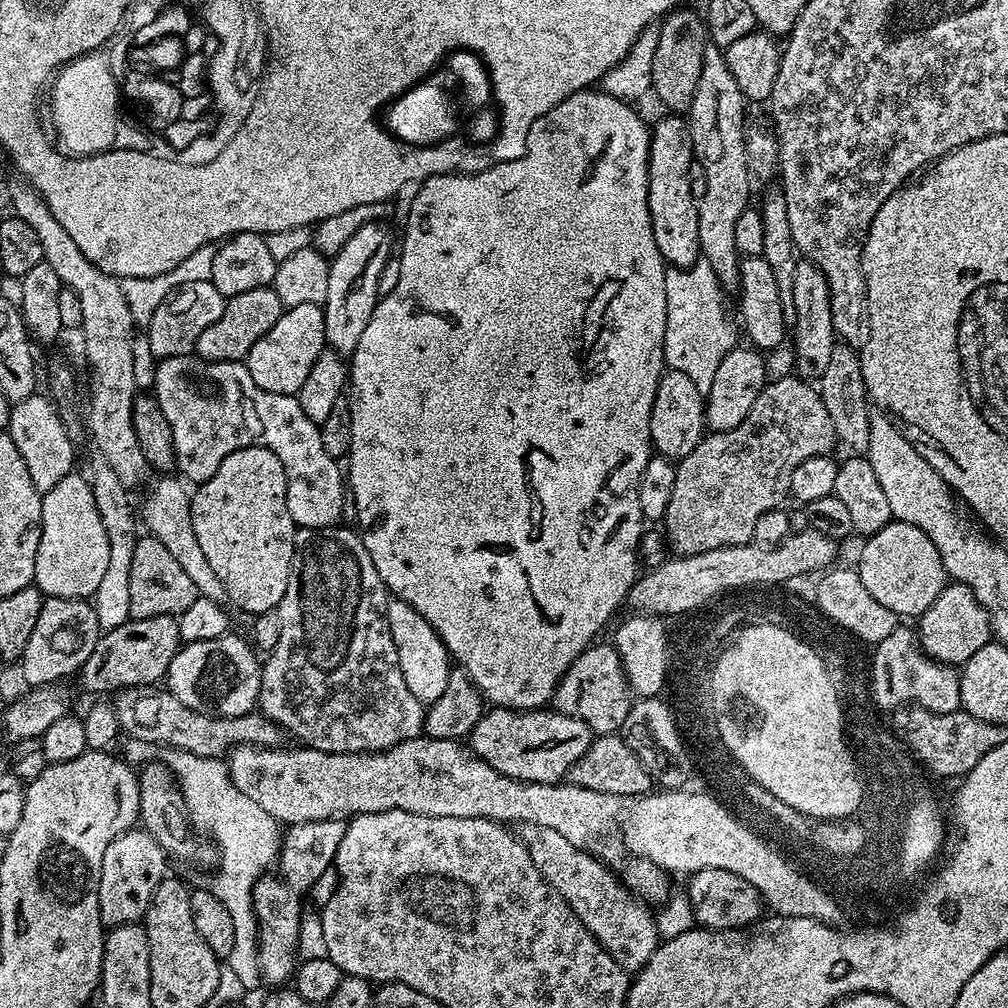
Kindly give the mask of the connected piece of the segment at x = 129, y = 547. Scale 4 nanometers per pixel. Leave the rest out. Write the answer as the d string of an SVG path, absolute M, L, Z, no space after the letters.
M91 453L90 458L90 483L92 486L94 500L96 506L98 506L98 512L101 520L103 520L103 526L106 530L106 536L108 536L108 546L110 546L110 559L108 567L105 571L105 575L98 585L97 590L92 597L92 605L95 610L95 616L98 618L99 626L103 631L117 628L120 625L124 625L128 619L131 619L130 612L130 565L133 562L134 546L138 539L138 531L136 532L136 524L138 528L138 520L134 518L134 512L130 504L131 496L128 489L121 481L118 474L115 474L114 470L110 467L110 462L106 458L102 457L100 453Z

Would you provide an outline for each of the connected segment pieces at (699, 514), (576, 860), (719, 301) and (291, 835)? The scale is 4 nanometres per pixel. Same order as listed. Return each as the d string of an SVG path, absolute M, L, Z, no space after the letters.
M791 375L769 379L758 398L754 398L750 414L746 414L738 426L725 432L709 431L698 446L676 464L674 491L670 493L670 506L666 506L662 527L677 557L749 543L754 537L754 526L758 526L758 518L789 499L790 474L794 474L798 462L827 456L833 451L832 447L837 447L834 422L830 422L830 414L826 414L826 402L822 402L819 391L799 375Z
M516 824L514 831L519 836L520 841L526 846L538 874L551 886L560 897L574 910L574 914L594 934L594 938L618 962L618 966L625 972L632 974L641 968L648 961L650 954L654 952L658 943L658 933L656 930L656 921L653 913L648 913L649 909L643 903L640 903L614 873L610 872L595 855L586 850L576 848L558 830L550 830L550 826L538 826L537 824Z
M706 259L688 268L669 267L666 278L666 334L664 362L669 369L686 374L702 393L708 393L718 371L718 362L734 346L732 328L724 317L725 293Z
M343 819L319 820L305 824L291 825L283 833L280 842L278 869L280 880L275 880L272 874L265 875L252 888L252 909L256 915L258 929L258 947L256 963L263 983L268 986L280 986L284 979L293 975L298 963L296 942L300 932L300 899L307 888L316 884L316 879L324 871L333 867L336 851L342 842L342 834L346 834L347 823Z

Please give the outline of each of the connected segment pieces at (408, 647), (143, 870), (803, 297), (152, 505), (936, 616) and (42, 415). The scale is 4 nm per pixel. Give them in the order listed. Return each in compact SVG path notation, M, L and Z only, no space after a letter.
M395 598L388 601L388 625L394 638L394 646L398 650L398 662L402 666L402 678L406 678L406 686L414 698L427 706L433 704L446 690L446 678L450 671L450 653L442 638L414 608L404 600Z
M129 830L114 838L114 842L106 846L106 854L102 854L102 870L98 878L100 921L108 928L143 921L150 898L154 898L154 890L158 890L158 882L166 878L167 859L164 847L146 831Z
M803 258L797 259L794 270L794 314L796 318L790 328L790 340L796 343L795 371L801 377L812 378L826 370L826 362L830 362L830 354L838 343L838 337L830 314L830 286L822 270Z
M172 474L161 475L164 476L161 480L153 482L152 489L149 490L148 497L144 500L143 527L145 524L148 527L145 529L155 536L158 542L162 542L162 546L166 546L166 550L170 550L170 554L174 554L174 559L177 560L178 566L182 566L182 570L186 570L186 575L194 578L194 586L199 595L217 602L223 601L225 594L222 582L218 578L218 574L214 574L210 562L206 562L206 554L202 554L202 546L198 546L198 538L194 535L189 489L184 489L185 485L175 475L173 475L174 477L168 475Z
M945 583L942 594L934 598L934 606L919 616L918 624L919 647L929 660L935 660L937 664L963 666L974 653L982 650L982 646L993 639L986 610L965 584Z
M34 394L11 405L6 431L12 437L14 446L18 446L18 454L22 454L26 470L30 470L30 482L34 482L36 489L43 494L52 490L73 471L72 463L76 460L76 452L72 449L72 440L68 437L68 428L64 425L63 418L56 413L57 405L47 395L40 395Z

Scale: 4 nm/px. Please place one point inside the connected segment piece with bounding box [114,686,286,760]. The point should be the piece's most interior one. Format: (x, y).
(156, 718)

